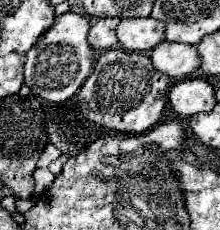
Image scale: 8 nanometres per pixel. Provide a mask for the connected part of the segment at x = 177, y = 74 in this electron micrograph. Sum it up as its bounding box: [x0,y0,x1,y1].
[151,42,199,80]

